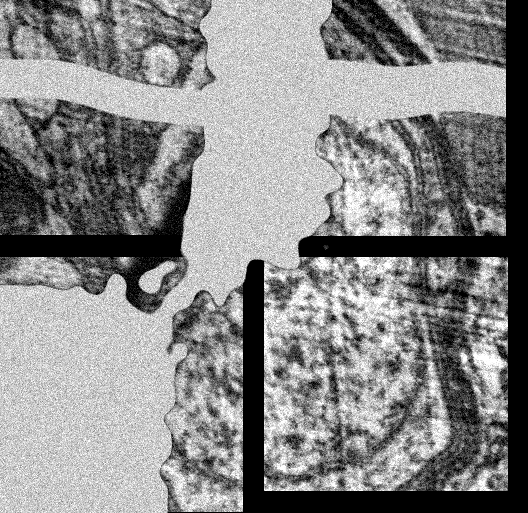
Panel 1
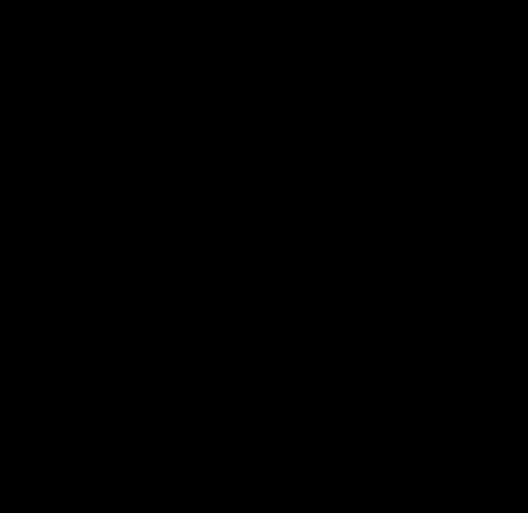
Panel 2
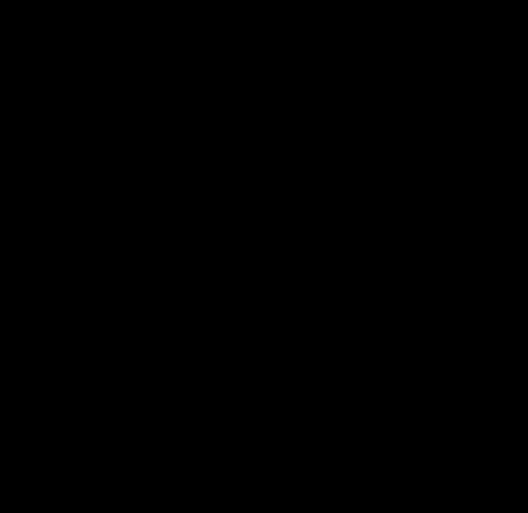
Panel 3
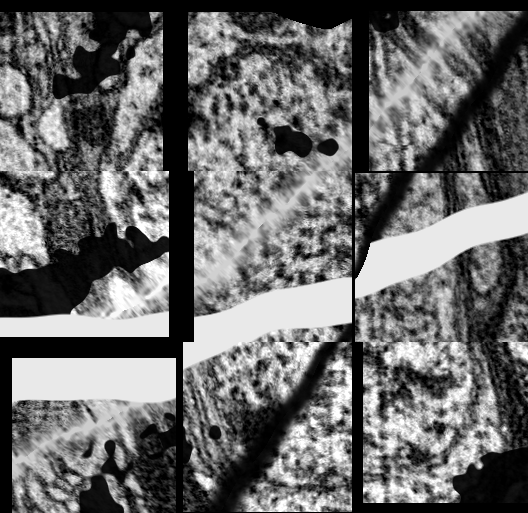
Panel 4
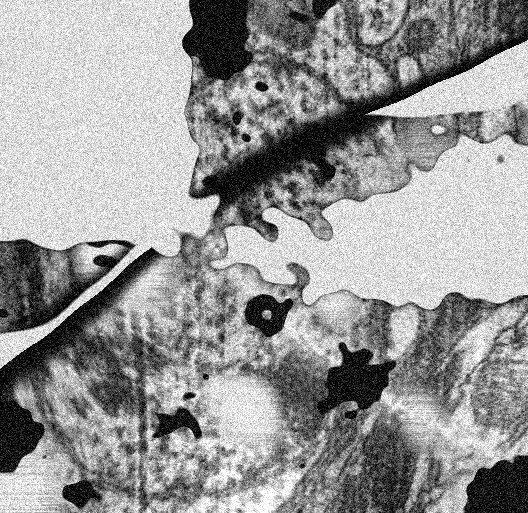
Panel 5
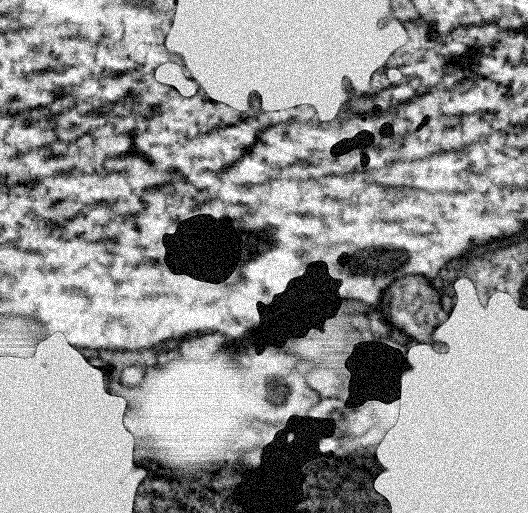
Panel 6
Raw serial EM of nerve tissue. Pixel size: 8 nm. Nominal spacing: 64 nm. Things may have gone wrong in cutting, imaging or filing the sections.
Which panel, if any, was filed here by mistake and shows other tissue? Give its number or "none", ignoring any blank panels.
6

